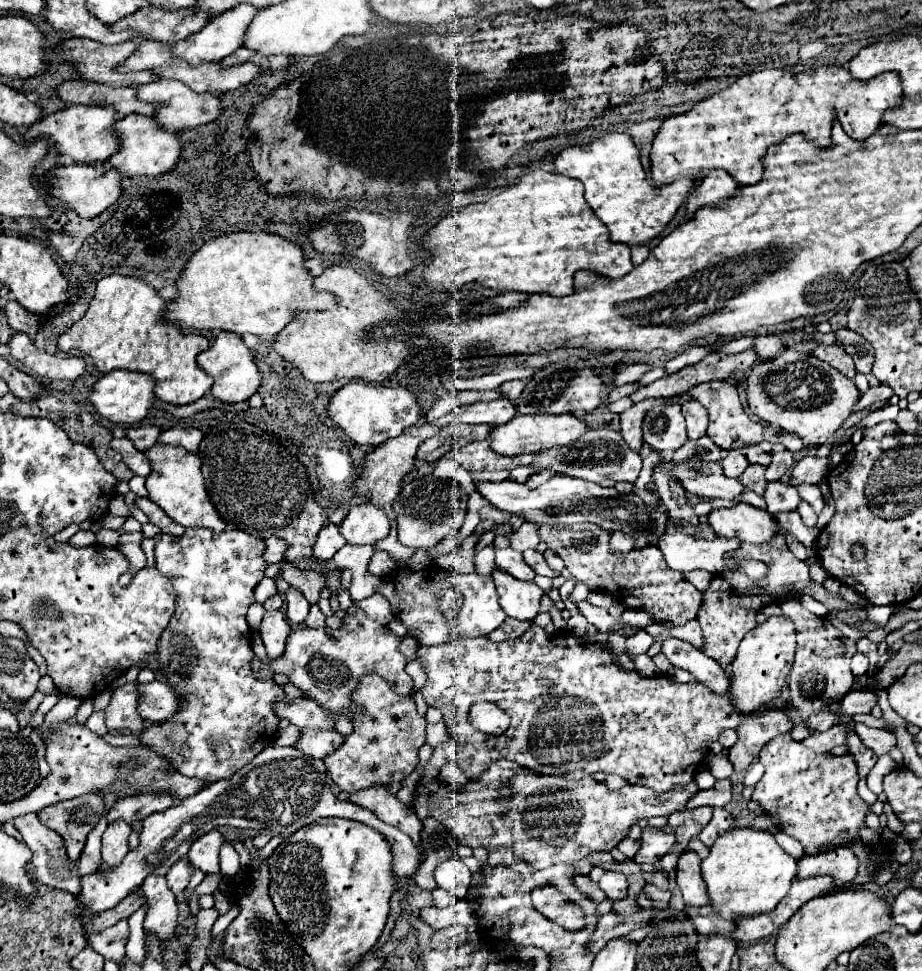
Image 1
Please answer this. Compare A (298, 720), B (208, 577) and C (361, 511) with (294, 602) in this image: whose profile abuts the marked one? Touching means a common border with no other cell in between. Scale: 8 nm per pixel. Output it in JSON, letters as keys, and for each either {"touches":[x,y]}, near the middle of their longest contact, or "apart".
{"A":"apart","B":"apart","C":"apart"}

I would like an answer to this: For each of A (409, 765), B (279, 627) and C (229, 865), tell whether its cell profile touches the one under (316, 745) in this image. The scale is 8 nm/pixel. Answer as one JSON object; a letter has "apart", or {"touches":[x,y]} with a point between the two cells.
{"A":{"touches":[335,750]},"B":"apart","C":"apart"}

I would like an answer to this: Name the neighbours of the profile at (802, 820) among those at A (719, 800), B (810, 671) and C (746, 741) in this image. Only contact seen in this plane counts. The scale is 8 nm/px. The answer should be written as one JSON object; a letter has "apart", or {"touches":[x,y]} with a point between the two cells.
{"A":"apart","B":"apart","C":{"touches":[769,740]}}

